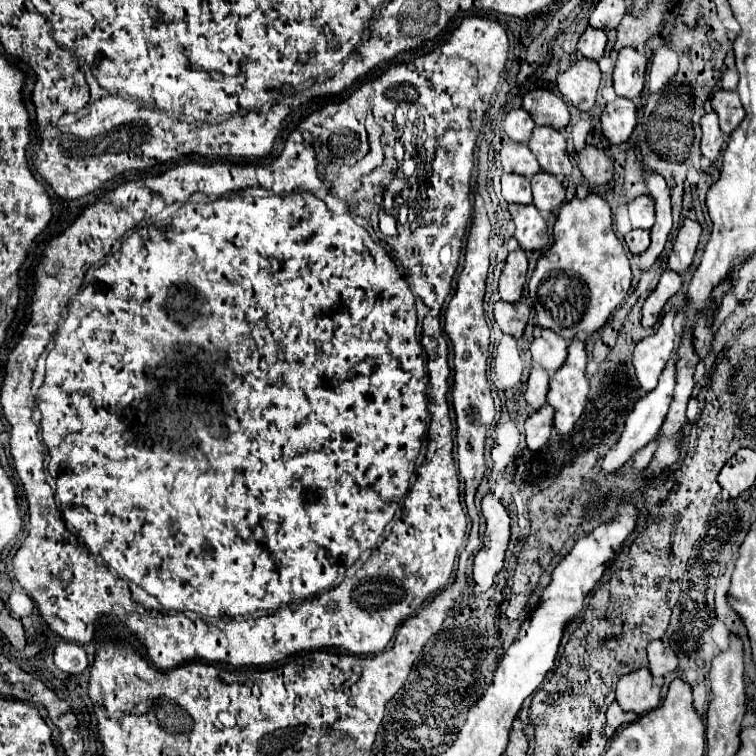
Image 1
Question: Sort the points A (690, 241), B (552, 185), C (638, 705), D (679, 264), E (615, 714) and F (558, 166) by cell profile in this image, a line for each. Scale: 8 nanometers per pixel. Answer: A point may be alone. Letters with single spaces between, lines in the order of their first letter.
A D
B
C
E
F

